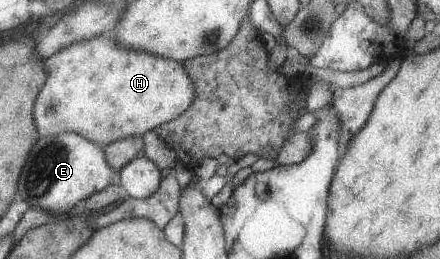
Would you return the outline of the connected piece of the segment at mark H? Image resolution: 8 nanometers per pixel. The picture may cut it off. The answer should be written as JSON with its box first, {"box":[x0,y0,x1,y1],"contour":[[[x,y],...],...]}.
{"box":[33,35,194,148],"contour":[[[99,35],[61,48],[57,54],[46,58],[44,65],[47,78],[37,94],[33,108],[36,132],[41,130],[41,136],[74,132],[89,142],[95,142],[99,148],[121,138],[142,136],[157,125],[177,118],[177,115],[189,108],[194,96],[193,82],[185,74],[180,61],[165,60],[161,56],[121,48],[113,40]]]}

